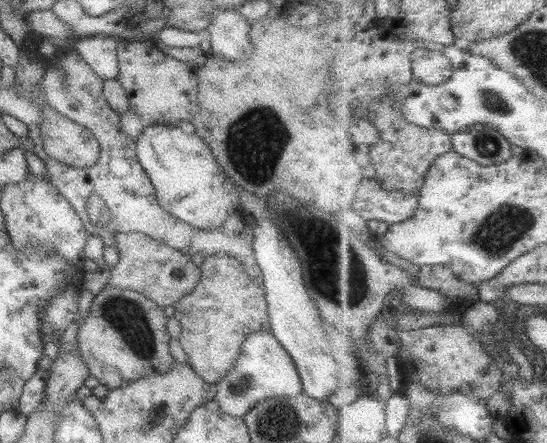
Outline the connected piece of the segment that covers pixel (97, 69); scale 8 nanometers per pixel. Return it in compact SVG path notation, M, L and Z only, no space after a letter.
M101 36L80 37L75 42L75 52L83 58L83 63L91 68L92 72L103 81L116 79L117 77L117 39Z

